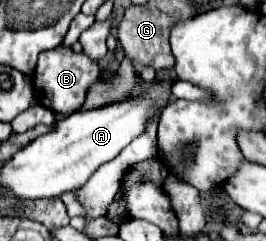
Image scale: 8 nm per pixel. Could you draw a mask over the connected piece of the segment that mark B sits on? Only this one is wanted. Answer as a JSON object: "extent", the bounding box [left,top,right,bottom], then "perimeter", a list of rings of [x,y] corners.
{"extent":[32,44,104,116],"perimeter":[[[60,44],[56,50],[46,50],[38,58],[38,64],[36,64],[36,70],[32,76],[34,98],[44,108],[48,108],[56,114],[70,116],[82,108],[82,104],[86,102],[86,94],[88,94],[90,86],[96,82],[102,82],[102,80],[104,80],[104,76],[102,76],[102,70],[100,70],[96,60],[86,56],[84,52],[76,54],[72,48]]]}

